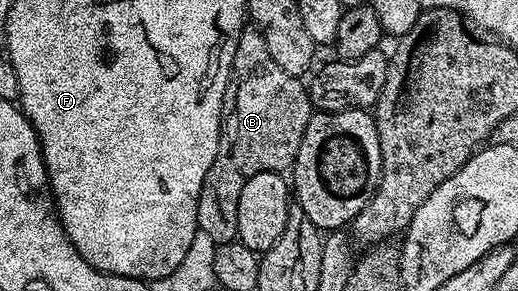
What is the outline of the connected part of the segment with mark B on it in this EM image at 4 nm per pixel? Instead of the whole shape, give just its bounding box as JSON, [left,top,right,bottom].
[197,28,314,245]

